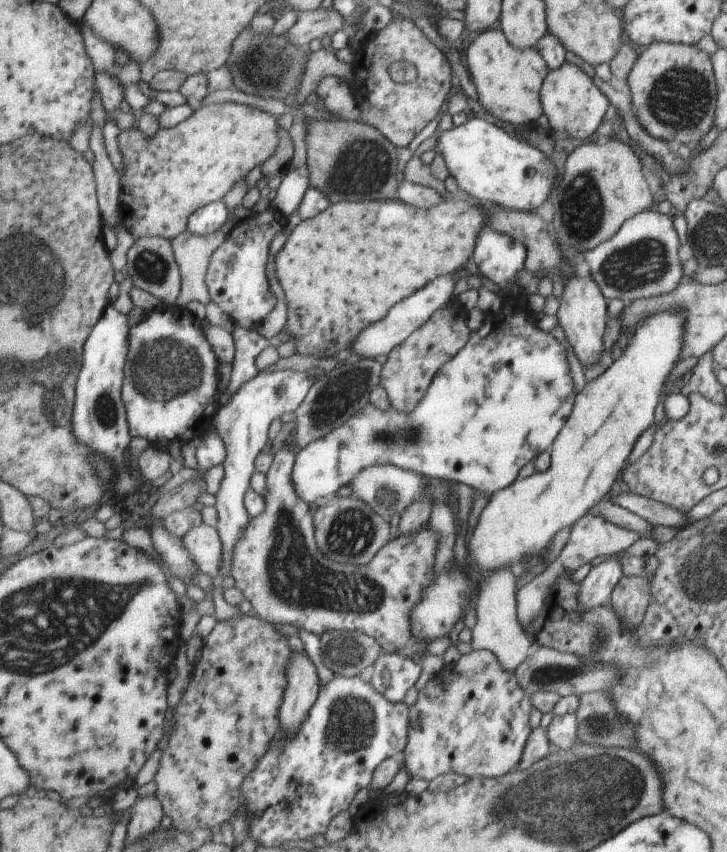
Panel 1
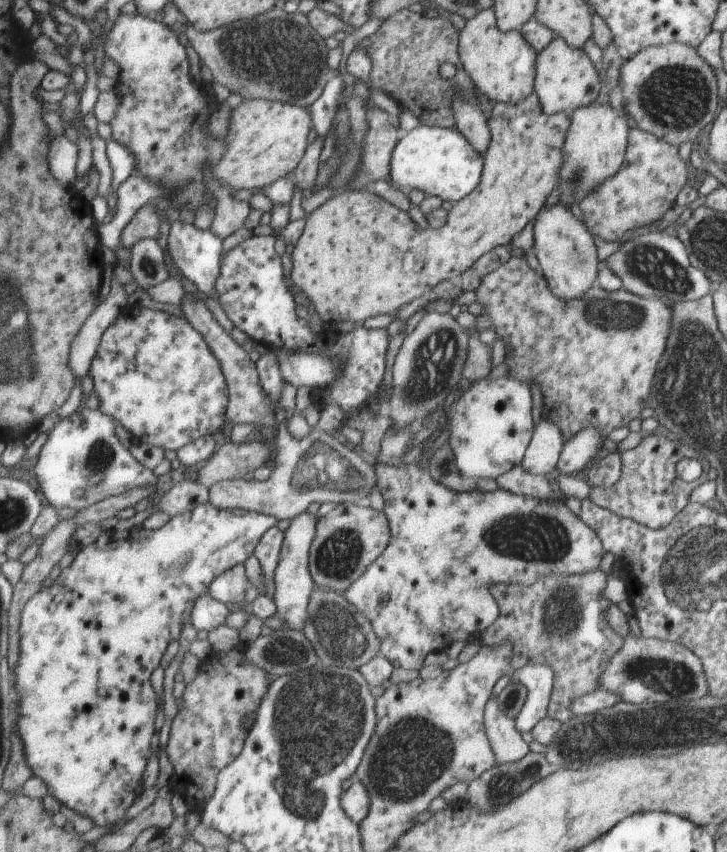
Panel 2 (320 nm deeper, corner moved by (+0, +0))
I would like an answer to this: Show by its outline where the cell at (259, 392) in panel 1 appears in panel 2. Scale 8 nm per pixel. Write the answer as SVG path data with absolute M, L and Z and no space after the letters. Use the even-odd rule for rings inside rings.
M237 564L235 568L223 572L213 580L210 592L213 598L221 600L224 604L238 604L246 600L251 583L247 575L246 564Z

